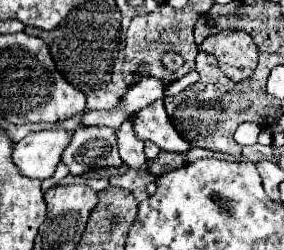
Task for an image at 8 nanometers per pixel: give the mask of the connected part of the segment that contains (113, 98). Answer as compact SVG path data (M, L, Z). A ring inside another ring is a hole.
M93 90L86 92L86 109L87 110L108 110L119 104L119 96L105 92L105 90Z

